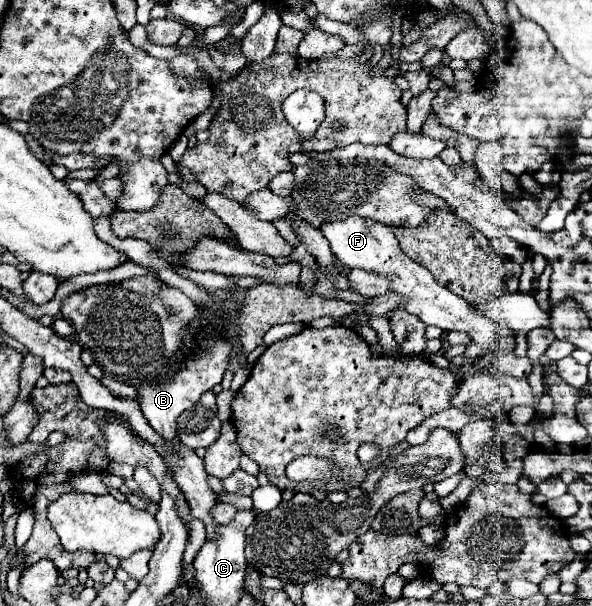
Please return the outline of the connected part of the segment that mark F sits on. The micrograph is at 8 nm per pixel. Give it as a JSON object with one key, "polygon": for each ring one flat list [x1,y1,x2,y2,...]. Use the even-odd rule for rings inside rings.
{"polygon":[[350,216,340,222,328,222,322,226,322,234,330,242,330,248,334,256,348,268,362,268,368,272,384,274,390,280,388,290,396,292,404,298,404,308,418,316,424,324,438,326,442,330,460,330,466,332,472,338,472,346,466,348,466,356,478,358,478,356,492,356,492,354,502,354,502,352,514,352,514,332,508,326,496,324,492,318,476,312,464,298,452,294,448,288,440,286,432,274,422,268,420,264,412,262,408,256,400,252,398,240,392,234,390,226,364,220,360,216]]}

